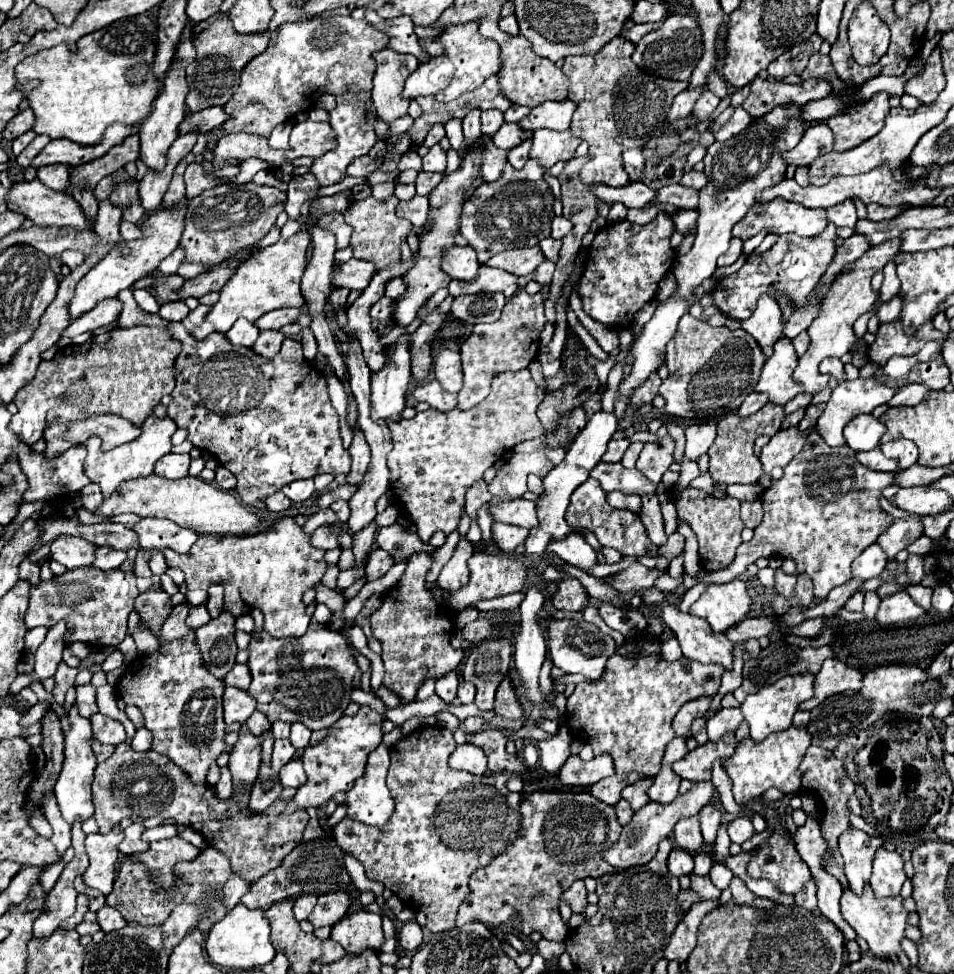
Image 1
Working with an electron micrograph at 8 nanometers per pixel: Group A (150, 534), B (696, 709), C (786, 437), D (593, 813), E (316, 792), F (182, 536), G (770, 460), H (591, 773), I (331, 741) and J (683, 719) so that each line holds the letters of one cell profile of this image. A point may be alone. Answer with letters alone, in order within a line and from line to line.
A F
B J
C G
D
E I
H

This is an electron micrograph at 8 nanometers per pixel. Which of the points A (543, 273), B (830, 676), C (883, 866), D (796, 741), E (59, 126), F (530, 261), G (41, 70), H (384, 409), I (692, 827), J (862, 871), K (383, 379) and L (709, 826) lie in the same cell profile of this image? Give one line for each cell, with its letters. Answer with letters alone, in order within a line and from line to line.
A
B
C
D
E G
F
H K
I
J
L

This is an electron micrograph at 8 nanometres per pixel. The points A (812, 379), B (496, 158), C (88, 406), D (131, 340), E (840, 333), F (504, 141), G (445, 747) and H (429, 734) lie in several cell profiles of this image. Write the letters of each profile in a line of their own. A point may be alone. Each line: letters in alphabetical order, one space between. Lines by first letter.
A E
B
C D
F
G H

